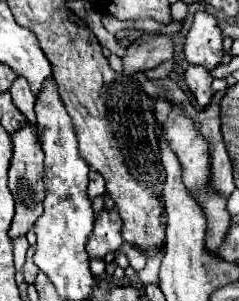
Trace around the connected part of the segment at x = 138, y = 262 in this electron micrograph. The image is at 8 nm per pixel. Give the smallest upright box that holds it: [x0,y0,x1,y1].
[119,242,146,273]

